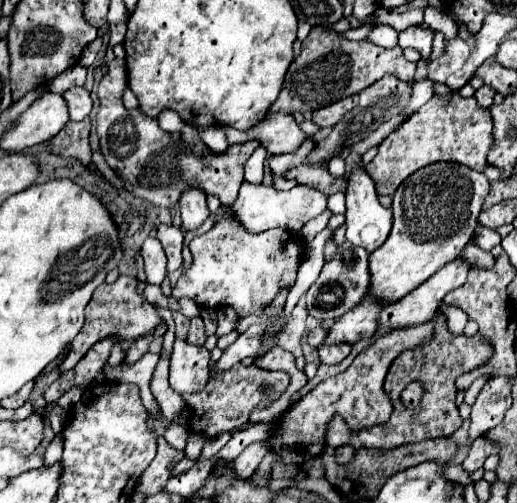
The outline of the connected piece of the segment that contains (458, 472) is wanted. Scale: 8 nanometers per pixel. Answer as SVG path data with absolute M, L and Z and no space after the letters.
M461 465L448 466L444 470L442 477L451 481L457 480L464 485L475 484L475 482L473 482L470 478L470 473L464 471Z

